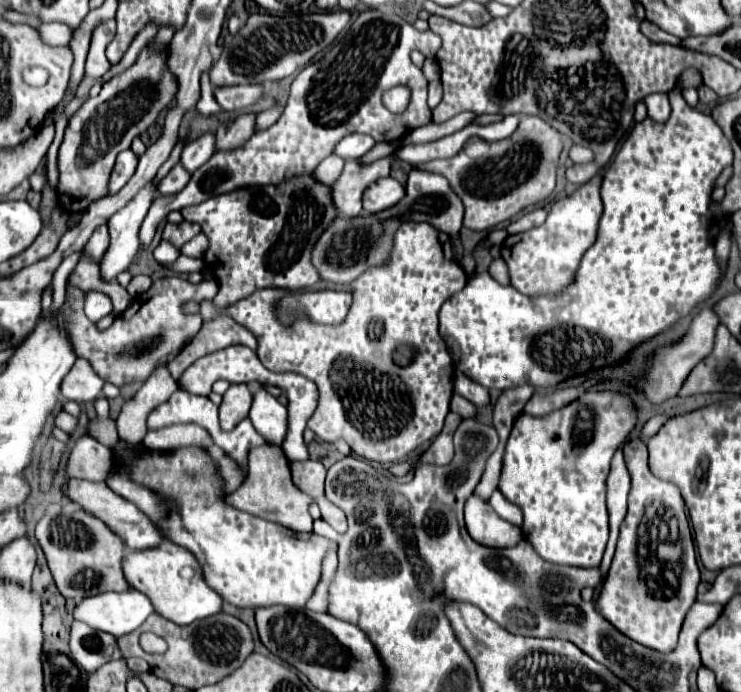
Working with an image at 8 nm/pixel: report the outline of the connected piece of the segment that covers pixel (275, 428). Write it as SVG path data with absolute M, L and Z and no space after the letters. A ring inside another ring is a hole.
M264 387L254 395L254 403L250 409L250 421L254 429L266 439L270 445L282 445L288 428L288 412L284 405L278 403Z

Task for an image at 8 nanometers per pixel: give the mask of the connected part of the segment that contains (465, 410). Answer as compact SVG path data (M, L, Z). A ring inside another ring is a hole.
M454 395L454 397L452 397L450 409L452 409L454 413L458 413L460 417L464 417L464 419L474 417L474 413L476 413L476 407L474 407L470 401L466 401L464 397L460 397L460 395Z

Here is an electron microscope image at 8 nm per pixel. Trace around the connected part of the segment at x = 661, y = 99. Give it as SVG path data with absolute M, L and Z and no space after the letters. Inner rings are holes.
M654 93L654 95L648 95L646 99L646 107L648 107L648 117L652 117L654 121L666 121L670 117L670 101L668 101L668 95L666 93Z

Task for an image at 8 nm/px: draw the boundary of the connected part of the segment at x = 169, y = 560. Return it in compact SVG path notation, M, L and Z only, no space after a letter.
M162 543L156 549L128 553L124 557L124 575L134 589L150 597L156 613L174 621L176 625L188 625L196 619L216 615L224 607L220 593L208 587L198 559L188 549L174 543Z

